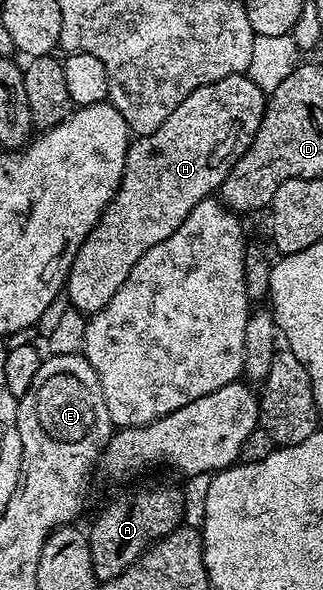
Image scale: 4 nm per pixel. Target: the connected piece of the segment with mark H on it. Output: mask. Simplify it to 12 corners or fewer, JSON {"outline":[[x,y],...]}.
{"outline":[[247,73],[194,88],[129,145],[114,200],[68,273],[97,314],[213,197],[266,93]]}

